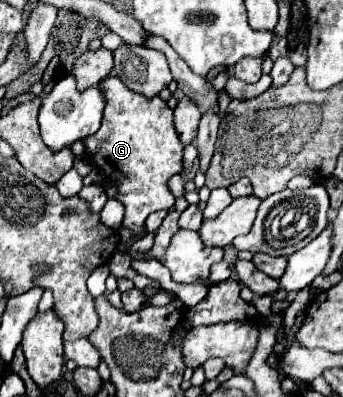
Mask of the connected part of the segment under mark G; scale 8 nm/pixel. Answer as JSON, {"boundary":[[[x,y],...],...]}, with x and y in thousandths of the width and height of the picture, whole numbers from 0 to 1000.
{"boundary":[[[344,194],[303,199],[286,224],[303,239],[303,300],[292,325],[245,350],[251,385],[286,426],[344,471],[338,501],[367,521],[356,572],[385,582],[385,597],[426,592],[420,557],[461,526],[496,526],[507,491],[490,476],[490,451],[531,436],[531,360],[501,315],[501,275],[461,239],[431,249],[379,229]]]}

